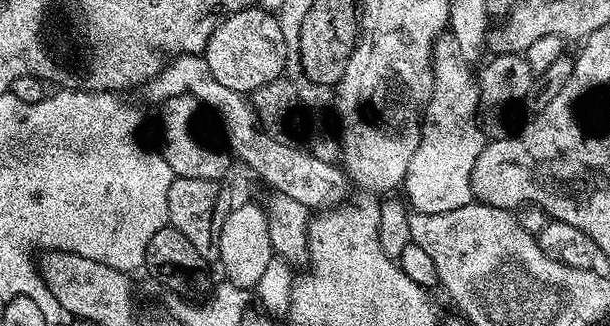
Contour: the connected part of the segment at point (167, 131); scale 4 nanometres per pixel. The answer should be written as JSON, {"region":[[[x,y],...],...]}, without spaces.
{"region":[[[189,93],[175,95],[167,99],[161,106],[161,157],[171,167],[174,177],[187,179],[215,179],[221,181],[229,173],[231,157],[224,148],[216,149],[207,138],[201,134],[201,102]]]}

